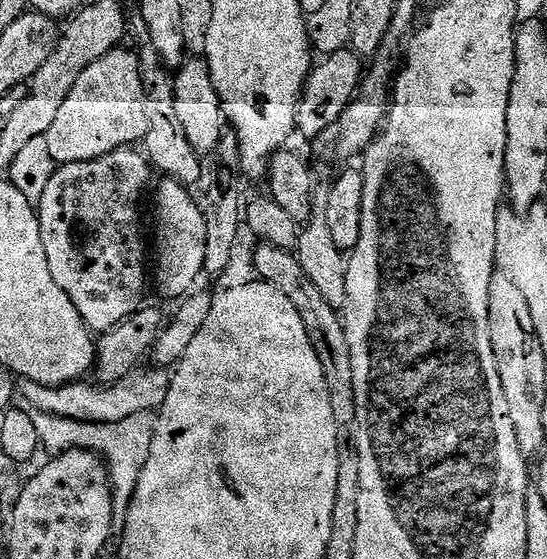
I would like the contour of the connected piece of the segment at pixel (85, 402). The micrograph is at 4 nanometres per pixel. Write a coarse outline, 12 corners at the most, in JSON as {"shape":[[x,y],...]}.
{"shape":[[169,372],[36,385],[41,411],[109,423],[145,411]]}

